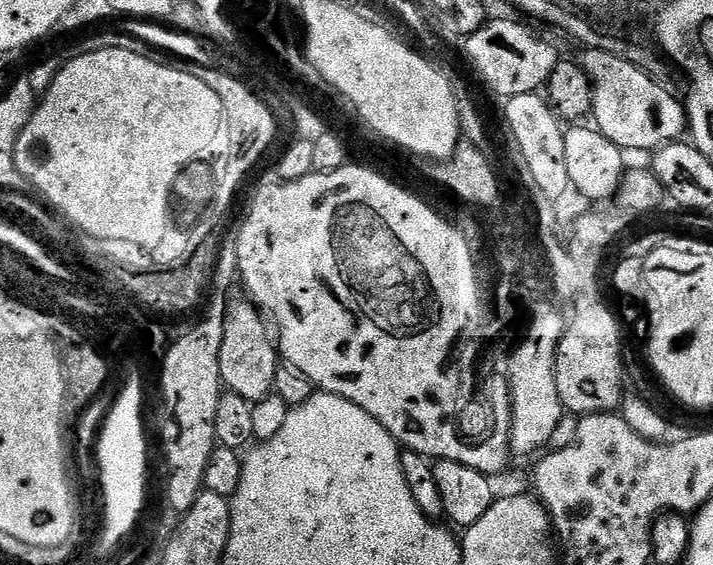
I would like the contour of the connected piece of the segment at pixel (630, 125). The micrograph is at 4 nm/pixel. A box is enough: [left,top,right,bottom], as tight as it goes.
[582,48,686,150]

